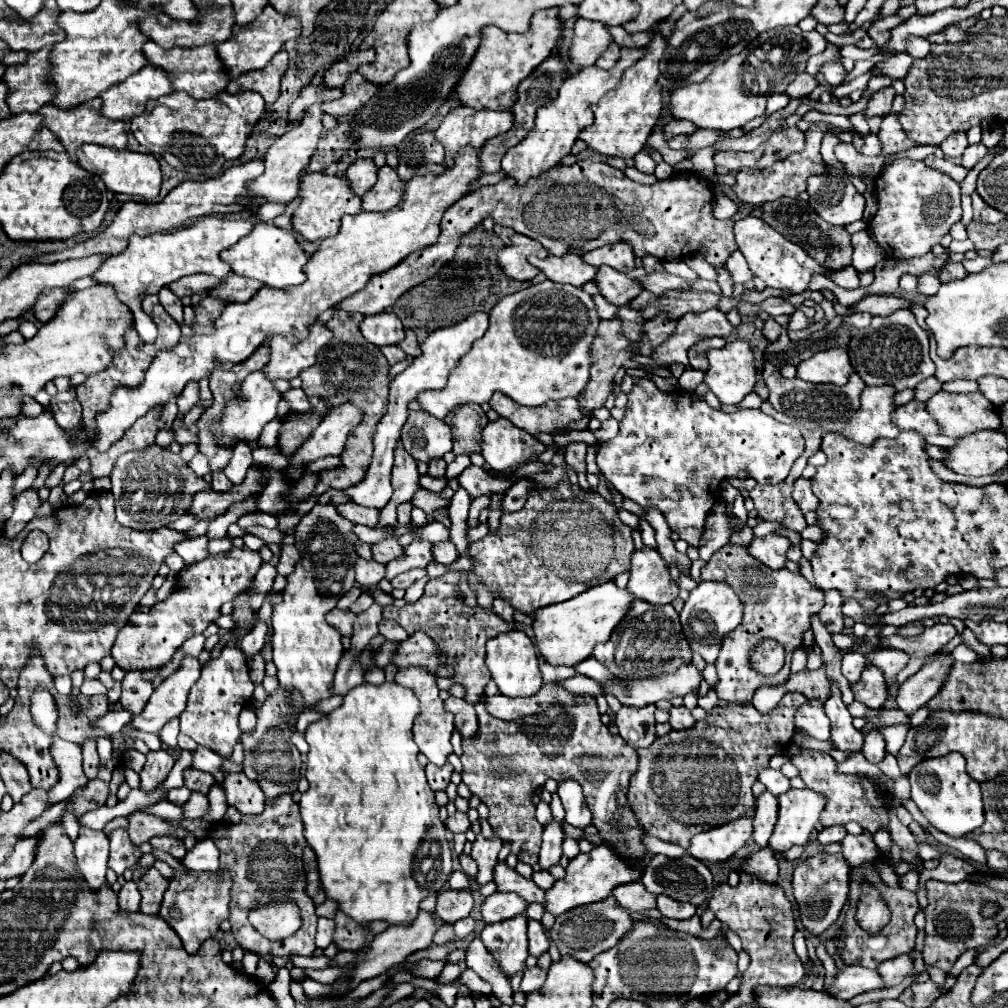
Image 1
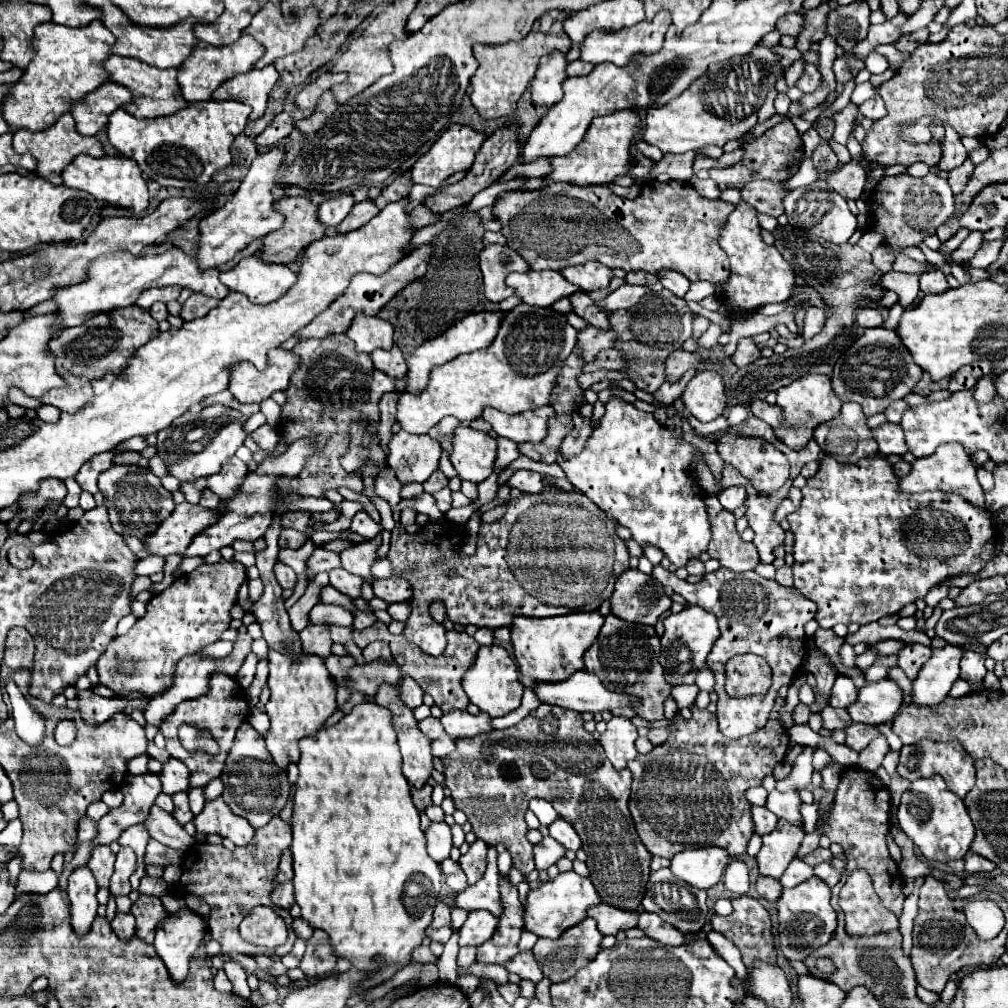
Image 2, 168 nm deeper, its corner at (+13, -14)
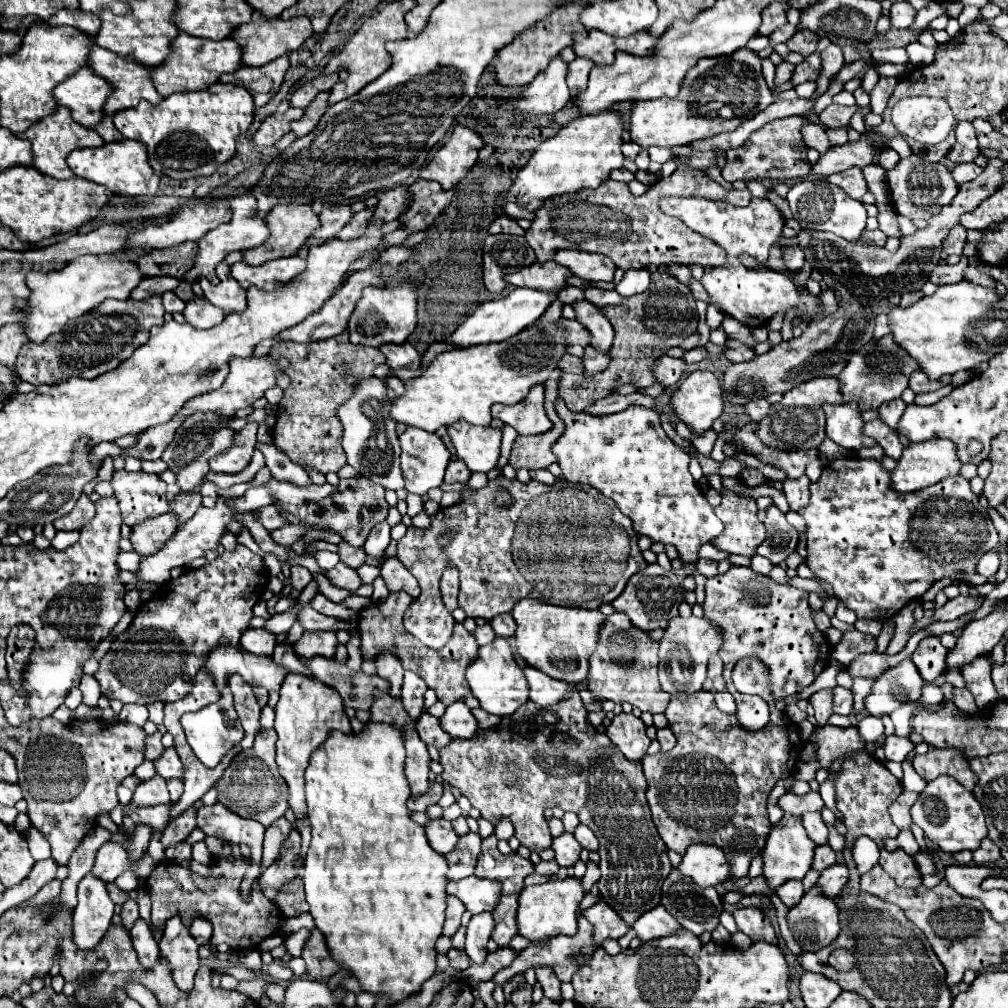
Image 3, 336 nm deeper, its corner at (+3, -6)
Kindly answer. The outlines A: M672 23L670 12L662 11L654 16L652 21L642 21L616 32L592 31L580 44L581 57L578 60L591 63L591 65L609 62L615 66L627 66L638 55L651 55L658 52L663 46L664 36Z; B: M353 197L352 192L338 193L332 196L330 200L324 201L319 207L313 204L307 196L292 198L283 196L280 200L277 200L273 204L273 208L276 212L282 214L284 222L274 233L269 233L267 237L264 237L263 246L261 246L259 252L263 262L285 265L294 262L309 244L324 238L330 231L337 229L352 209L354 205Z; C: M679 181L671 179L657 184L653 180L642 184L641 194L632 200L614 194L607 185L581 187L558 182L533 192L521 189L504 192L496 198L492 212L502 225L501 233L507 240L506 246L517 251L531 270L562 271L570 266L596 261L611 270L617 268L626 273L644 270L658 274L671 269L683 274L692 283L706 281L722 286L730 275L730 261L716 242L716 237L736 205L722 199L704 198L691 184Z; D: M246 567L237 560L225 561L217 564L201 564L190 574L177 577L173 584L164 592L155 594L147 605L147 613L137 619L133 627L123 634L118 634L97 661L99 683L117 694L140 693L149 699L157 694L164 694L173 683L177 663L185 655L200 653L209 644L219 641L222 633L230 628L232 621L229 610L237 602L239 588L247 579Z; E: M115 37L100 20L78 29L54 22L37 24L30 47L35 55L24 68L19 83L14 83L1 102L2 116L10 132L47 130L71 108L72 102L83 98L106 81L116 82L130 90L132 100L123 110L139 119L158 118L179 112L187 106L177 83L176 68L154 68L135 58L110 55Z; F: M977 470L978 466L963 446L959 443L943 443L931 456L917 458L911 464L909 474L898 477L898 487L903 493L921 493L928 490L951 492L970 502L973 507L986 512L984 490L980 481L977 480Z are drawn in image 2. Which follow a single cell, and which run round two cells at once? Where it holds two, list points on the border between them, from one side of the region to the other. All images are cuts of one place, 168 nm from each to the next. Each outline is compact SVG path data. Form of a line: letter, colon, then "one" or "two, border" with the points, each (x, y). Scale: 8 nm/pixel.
A: one
B: two, border (318, 207), (317, 220), (330, 230)
C: one
D: one
E: two, border (110, 55), (102, 62), (103, 72), (108, 80)
F: one

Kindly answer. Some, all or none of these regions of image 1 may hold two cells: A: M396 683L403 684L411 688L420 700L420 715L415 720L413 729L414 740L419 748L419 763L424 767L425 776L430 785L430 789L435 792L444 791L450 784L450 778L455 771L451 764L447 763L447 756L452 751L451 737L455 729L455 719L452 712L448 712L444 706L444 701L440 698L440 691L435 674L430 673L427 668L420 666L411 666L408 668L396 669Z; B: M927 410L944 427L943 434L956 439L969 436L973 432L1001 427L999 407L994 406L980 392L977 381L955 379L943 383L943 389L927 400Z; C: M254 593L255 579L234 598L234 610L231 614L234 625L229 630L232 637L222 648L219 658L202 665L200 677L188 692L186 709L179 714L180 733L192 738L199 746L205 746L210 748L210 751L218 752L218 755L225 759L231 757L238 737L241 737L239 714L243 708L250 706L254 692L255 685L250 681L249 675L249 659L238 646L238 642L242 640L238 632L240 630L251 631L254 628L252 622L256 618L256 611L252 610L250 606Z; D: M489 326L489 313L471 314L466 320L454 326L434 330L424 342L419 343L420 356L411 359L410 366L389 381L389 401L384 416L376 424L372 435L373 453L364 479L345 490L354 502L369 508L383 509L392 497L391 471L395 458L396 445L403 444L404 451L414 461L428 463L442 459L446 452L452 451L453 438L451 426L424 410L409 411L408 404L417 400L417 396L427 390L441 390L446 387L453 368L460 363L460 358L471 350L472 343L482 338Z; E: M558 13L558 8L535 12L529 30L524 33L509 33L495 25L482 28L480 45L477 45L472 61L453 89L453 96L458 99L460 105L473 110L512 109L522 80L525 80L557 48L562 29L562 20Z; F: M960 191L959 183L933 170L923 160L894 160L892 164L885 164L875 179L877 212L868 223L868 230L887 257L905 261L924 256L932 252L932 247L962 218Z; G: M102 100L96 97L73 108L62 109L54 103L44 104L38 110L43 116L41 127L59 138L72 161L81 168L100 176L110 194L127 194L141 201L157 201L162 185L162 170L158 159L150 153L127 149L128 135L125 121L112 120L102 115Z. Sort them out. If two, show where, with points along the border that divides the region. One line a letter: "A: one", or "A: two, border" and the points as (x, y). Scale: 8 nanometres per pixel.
A: two, border (420, 754), (424, 755), (435, 765), (446, 763)
B: two, border (943, 389), (957, 393), (979, 392)
C: one
D: two, border (409, 411), (403, 423), (400, 441)
E: one
F: one
G: two, border (126, 149), (118, 149), (97, 143), (82, 143), (75, 152), (77, 160)

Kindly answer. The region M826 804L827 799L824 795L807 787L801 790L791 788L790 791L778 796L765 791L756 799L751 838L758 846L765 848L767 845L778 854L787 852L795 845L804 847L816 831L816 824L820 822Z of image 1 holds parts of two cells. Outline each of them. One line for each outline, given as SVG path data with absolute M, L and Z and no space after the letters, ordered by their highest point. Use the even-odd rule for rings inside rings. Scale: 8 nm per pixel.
M791 788L778 795L778 818L768 841L768 847L782 854L790 847L804 847L816 831L827 799L810 788Z
M768 791L761 793L756 799L755 813L753 815L752 840L765 848L774 830L778 818L779 800Z

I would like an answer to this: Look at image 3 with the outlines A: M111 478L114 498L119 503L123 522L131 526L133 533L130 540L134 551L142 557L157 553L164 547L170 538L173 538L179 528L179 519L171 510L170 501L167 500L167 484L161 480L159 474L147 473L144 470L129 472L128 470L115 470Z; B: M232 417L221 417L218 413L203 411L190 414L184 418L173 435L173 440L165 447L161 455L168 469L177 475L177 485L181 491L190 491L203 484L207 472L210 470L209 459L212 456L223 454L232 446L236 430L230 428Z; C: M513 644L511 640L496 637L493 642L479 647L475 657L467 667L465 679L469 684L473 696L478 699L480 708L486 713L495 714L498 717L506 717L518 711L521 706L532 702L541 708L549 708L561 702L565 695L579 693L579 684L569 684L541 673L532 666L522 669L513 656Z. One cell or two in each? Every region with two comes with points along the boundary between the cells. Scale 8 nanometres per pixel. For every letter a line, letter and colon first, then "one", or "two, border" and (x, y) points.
A: two, border (171, 512), (166, 511), (131, 526)
B: one
C: two, border (523, 669), (522, 672), (528, 686), (530, 701)

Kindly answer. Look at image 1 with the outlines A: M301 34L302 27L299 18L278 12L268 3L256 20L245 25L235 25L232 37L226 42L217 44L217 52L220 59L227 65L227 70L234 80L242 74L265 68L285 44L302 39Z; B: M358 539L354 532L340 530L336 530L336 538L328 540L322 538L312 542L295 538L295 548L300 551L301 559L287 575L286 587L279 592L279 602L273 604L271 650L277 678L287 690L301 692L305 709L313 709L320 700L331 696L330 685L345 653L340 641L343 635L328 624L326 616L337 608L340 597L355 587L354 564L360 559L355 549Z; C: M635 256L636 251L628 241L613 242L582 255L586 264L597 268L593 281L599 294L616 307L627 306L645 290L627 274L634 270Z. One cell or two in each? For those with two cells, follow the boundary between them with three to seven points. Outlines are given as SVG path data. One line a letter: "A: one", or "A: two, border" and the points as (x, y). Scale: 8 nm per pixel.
A: one
B: one
C: two, border (597, 268), (609, 266), (626, 273)

